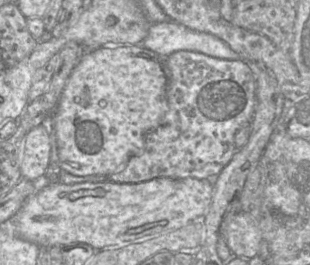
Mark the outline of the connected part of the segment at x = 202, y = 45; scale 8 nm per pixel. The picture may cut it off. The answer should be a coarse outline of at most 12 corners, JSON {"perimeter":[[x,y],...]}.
{"perimeter":[[172,21],[151,24],[142,46],[236,60],[218,37]]}

